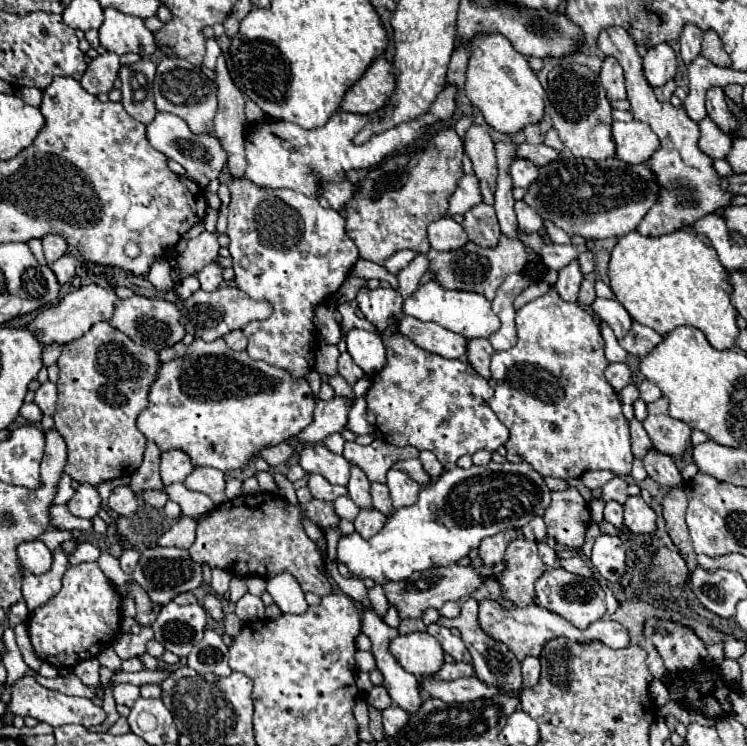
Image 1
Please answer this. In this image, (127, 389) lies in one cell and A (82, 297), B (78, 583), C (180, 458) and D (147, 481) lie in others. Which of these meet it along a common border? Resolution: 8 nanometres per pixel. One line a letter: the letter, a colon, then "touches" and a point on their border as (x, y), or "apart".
A: touches (83, 333)
B: apart
C: apart
D: touches (141, 461)

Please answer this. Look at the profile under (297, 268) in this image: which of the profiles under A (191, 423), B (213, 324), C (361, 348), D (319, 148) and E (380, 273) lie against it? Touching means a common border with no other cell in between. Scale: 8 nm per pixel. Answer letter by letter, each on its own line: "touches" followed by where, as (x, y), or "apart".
A: touches (273, 365)
B: touches (254, 299)
C: apart
D: touches (279, 187)
E: touches (353, 265)

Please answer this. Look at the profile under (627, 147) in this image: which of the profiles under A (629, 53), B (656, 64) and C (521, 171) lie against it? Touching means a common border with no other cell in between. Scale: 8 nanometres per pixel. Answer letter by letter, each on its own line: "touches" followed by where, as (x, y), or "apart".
A: touches (653, 132)
B: apart
C: apart

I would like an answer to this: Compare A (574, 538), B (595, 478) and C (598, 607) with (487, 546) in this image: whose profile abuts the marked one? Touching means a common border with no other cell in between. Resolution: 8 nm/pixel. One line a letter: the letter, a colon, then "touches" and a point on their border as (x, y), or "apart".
A: apart
B: apart
C: apart

